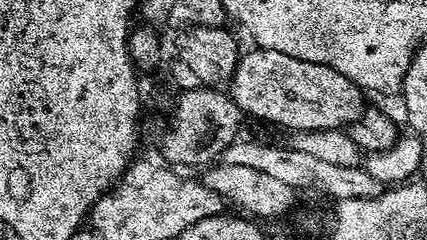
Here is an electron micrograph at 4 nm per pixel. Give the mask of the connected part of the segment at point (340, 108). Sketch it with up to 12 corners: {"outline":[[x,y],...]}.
{"outline":[[252,47],[231,100],[298,134],[343,130],[363,89],[328,64]]}

